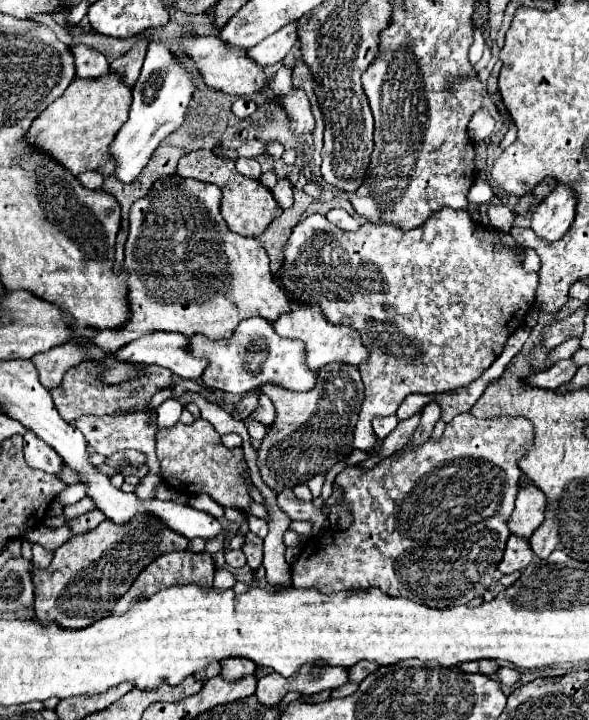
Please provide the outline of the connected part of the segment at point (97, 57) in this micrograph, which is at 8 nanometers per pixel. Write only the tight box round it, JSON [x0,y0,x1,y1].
[73,45,109,77]

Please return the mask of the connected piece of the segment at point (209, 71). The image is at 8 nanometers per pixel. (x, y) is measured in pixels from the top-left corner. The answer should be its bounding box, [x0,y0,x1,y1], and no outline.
[183,37,269,97]

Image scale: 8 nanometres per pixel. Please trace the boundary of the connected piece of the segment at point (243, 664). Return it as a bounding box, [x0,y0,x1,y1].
[221,659,257,681]

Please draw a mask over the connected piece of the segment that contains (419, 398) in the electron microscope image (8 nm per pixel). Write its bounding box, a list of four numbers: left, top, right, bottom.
[397,395,431,421]

